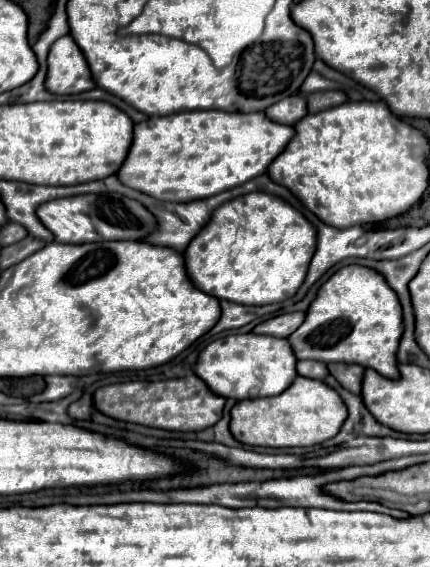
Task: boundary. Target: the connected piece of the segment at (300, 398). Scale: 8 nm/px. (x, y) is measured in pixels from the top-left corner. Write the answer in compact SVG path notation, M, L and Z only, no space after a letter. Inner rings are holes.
M301 376L279 396L241 400L231 410L231 432L249 446L315 446L333 438L341 430L341 422L345 422L345 402L341 402L341 396L325 382Z

